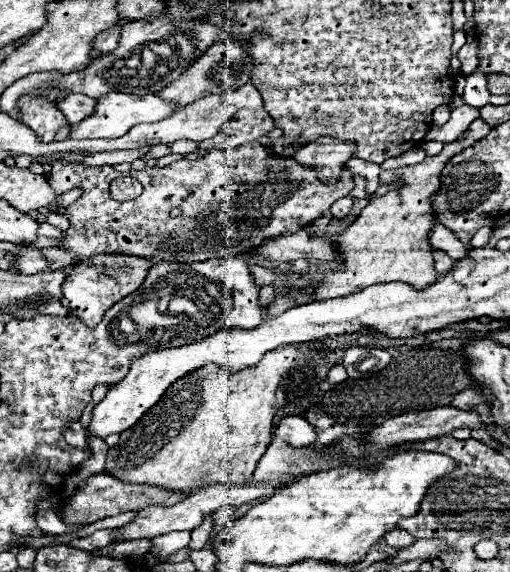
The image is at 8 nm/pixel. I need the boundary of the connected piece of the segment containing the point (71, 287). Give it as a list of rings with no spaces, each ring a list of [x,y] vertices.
[[[94,255],[78,259],[68,271],[62,285],[62,305],[70,315],[80,317],[88,327],[96,327],[102,315],[120,299],[134,293],[146,279],[152,263],[134,255]]]

